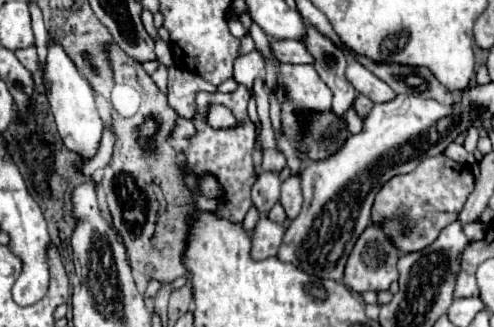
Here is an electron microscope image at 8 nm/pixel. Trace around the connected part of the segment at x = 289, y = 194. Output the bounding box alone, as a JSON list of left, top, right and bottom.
[281,176,303,220]

